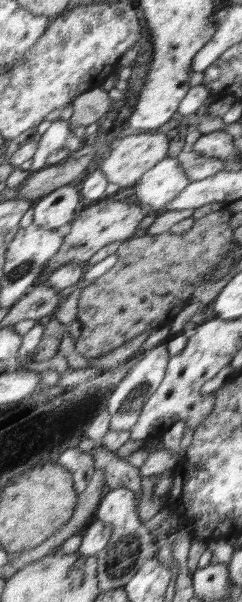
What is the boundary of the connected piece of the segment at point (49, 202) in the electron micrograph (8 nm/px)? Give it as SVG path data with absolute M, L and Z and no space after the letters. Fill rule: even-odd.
M71 183L46 194L36 200L33 224L52 230L70 223L77 215L76 208L80 197L78 190Z

